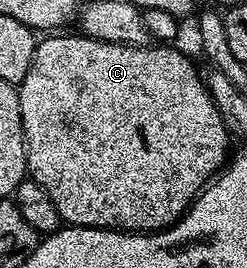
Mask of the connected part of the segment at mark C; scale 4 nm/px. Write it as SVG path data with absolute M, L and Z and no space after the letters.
M76 32L64 34L61 38L52 37L56 36L44 36L37 41L30 72L26 72L26 80L22 80L18 87L20 115L24 125L26 170L31 181L37 182L48 193L50 200L54 200L54 208L58 208L61 219L69 226L99 226L106 230L125 232L155 232L173 226L200 191L224 169L230 157L230 135L210 96L207 81L182 51L172 50L176 48L168 44L124 46L86 38Z

